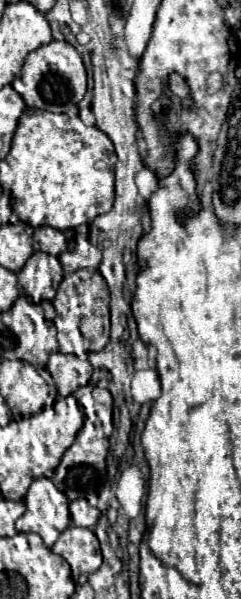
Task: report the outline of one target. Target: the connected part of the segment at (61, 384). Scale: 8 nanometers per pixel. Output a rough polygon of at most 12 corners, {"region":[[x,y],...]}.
{"region":[[51,353],[47,371],[62,397],[90,382],[93,367],[72,354]]}

